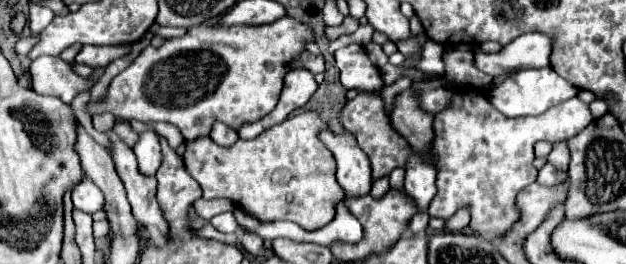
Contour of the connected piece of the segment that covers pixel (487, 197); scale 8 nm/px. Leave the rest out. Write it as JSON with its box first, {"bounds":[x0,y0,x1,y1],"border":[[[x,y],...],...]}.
{"bounds":[422,89,592,240],"border":[[[468,89],[466,92],[457,92],[450,104],[434,116],[434,140],[430,146],[430,152],[422,156],[424,162],[434,166],[436,170],[436,186],[438,194],[434,196],[428,212],[434,218],[452,218],[460,208],[470,210],[470,228],[482,236],[484,240],[496,240],[502,238],[518,220],[520,210],[516,206],[516,196],[522,188],[532,184],[536,180],[536,168],[534,168],[534,144],[538,140],[558,142],[568,140],[580,130],[584,130],[592,120],[592,114],[586,104],[578,102],[578,98],[570,98],[566,102],[560,102],[558,106],[546,110],[540,116],[524,116],[524,118],[506,118],[502,112],[498,112],[486,99],[483,93],[477,89]]]}

